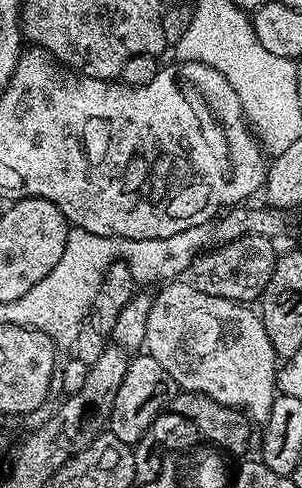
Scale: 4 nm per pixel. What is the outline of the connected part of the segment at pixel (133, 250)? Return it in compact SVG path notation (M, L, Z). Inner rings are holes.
M72 226L67 233L65 251L61 251L61 259L57 259L57 267L53 267L53 271L49 271L45 279L41 279L43 305L31 305L31 321L35 321L35 329L50 333L56 346L70 346L79 333L85 302L99 290L103 282L103 272L110 265L127 265L136 283L163 283L172 275L182 274L179 272L187 265L186 259L179 257L179 244L181 241L177 237L130 241L120 237L93 235L84 228Z

